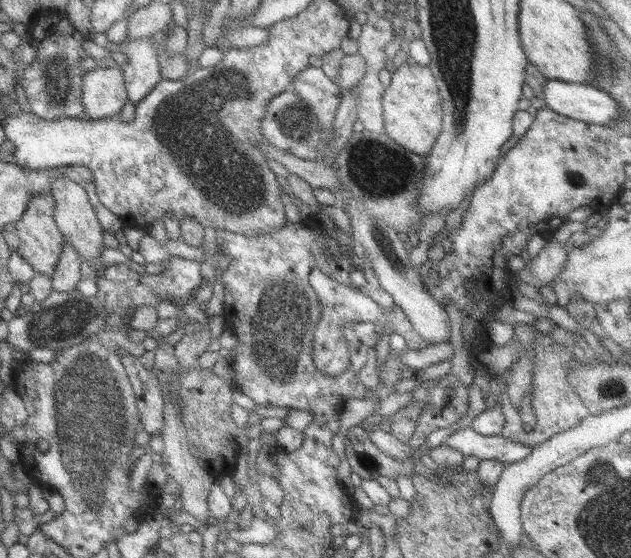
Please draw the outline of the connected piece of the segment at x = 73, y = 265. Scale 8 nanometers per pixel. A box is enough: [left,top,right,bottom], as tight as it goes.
[49,242,81,293]

